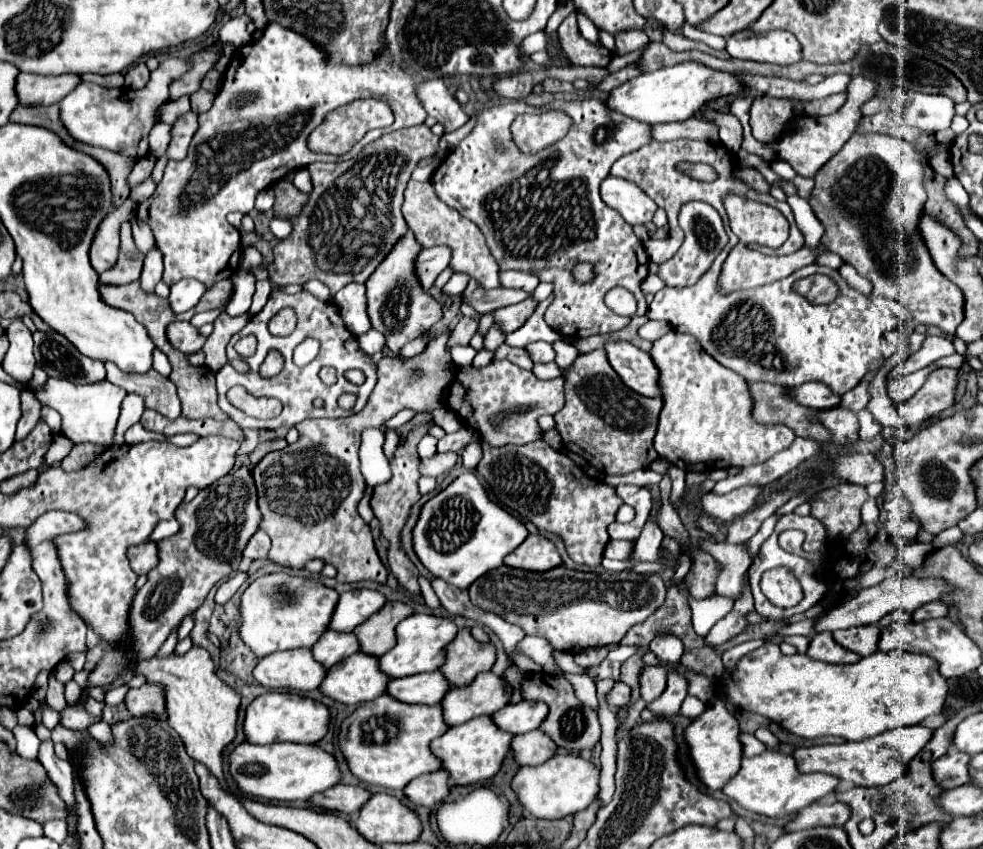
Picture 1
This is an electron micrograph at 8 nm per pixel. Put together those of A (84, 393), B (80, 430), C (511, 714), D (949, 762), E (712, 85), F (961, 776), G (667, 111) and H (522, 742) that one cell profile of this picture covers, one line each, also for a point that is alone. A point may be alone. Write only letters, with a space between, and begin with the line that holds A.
A B
C
D F
E G
H

